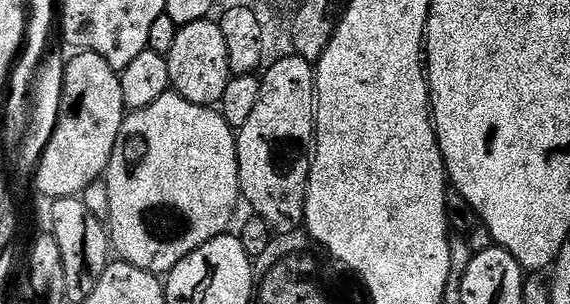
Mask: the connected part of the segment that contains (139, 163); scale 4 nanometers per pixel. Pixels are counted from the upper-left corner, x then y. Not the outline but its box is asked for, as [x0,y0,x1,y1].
[104,90,240,274]

